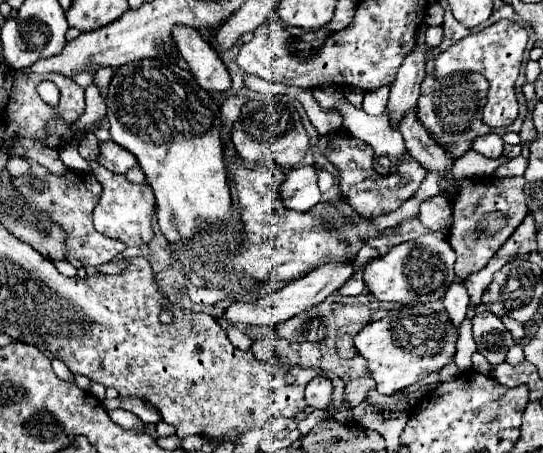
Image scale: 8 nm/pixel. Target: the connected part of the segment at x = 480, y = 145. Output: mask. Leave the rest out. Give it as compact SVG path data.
M490 132L486 136L478 136L478 140L474 140L474 144L472 144L472 150L480 152L488 158L500 158L502 156L502 146L504 146L502 138L498 134Z

